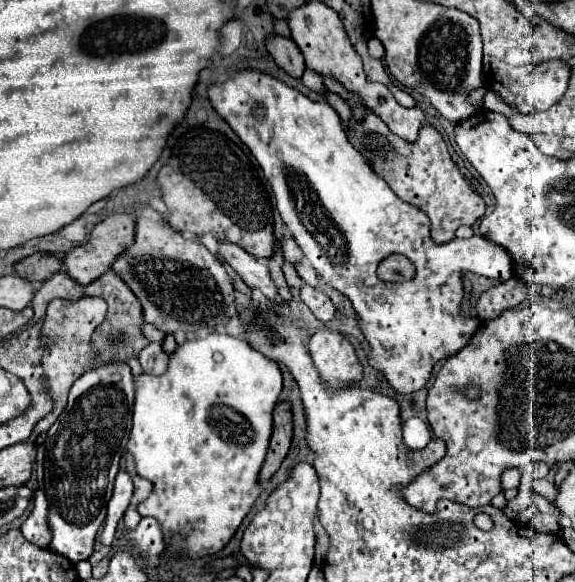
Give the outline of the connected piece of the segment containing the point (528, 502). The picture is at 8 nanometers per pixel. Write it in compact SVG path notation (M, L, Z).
M522 475L519 493L517 493L515 499L511 499L511 501L507 503L507 507L513 509L513 511L523 511L523 509L531 507L531 505L533 505L532 485L532 478Z

